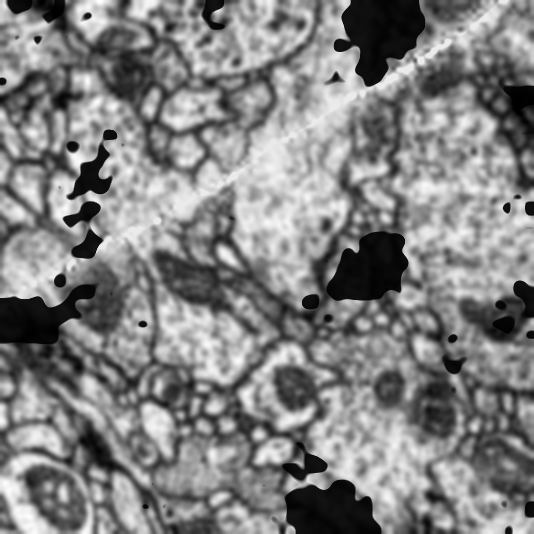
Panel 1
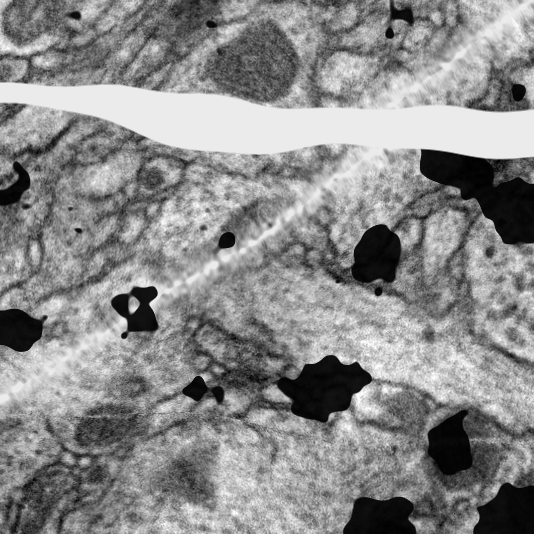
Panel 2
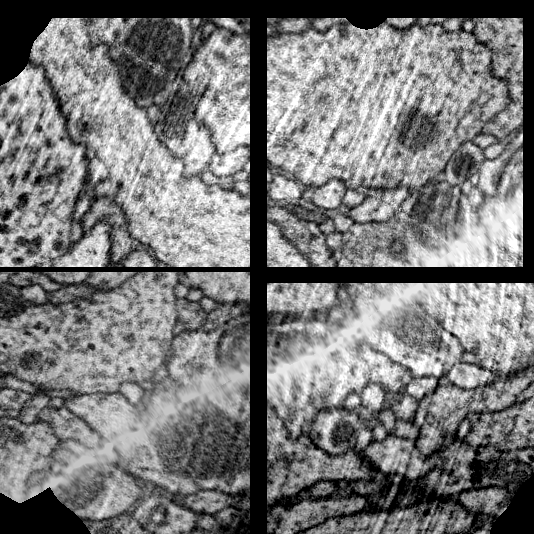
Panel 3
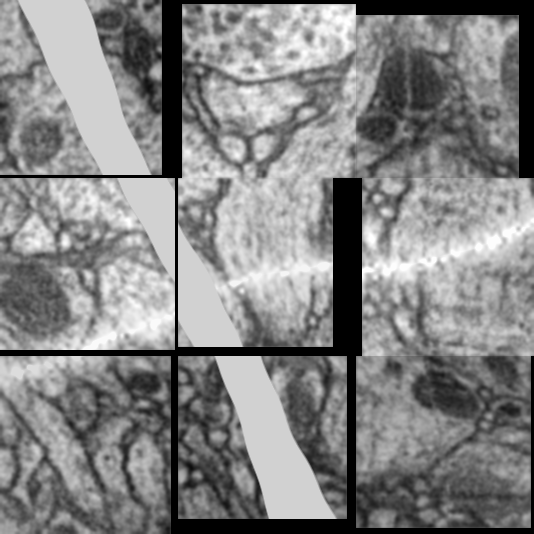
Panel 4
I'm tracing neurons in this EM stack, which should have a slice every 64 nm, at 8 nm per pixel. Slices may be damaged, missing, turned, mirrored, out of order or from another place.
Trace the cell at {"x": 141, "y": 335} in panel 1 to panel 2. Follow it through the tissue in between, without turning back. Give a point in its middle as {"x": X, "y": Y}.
{"x": 263, "y": 68}

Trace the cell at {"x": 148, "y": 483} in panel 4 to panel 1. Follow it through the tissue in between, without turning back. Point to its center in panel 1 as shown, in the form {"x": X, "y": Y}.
{"x": 157, "y": 423}

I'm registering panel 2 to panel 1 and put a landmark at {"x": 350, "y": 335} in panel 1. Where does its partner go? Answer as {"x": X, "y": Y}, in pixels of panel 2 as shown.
{"x": 187, "y": 349}

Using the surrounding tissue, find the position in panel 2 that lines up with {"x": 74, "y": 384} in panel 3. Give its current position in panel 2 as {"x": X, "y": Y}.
{"x": 372, "y": 85}

